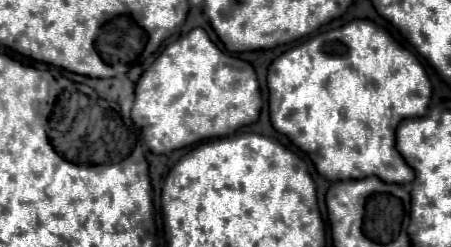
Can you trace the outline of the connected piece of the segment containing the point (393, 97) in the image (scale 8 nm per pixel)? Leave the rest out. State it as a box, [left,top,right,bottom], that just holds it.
[268,19,432,183]

